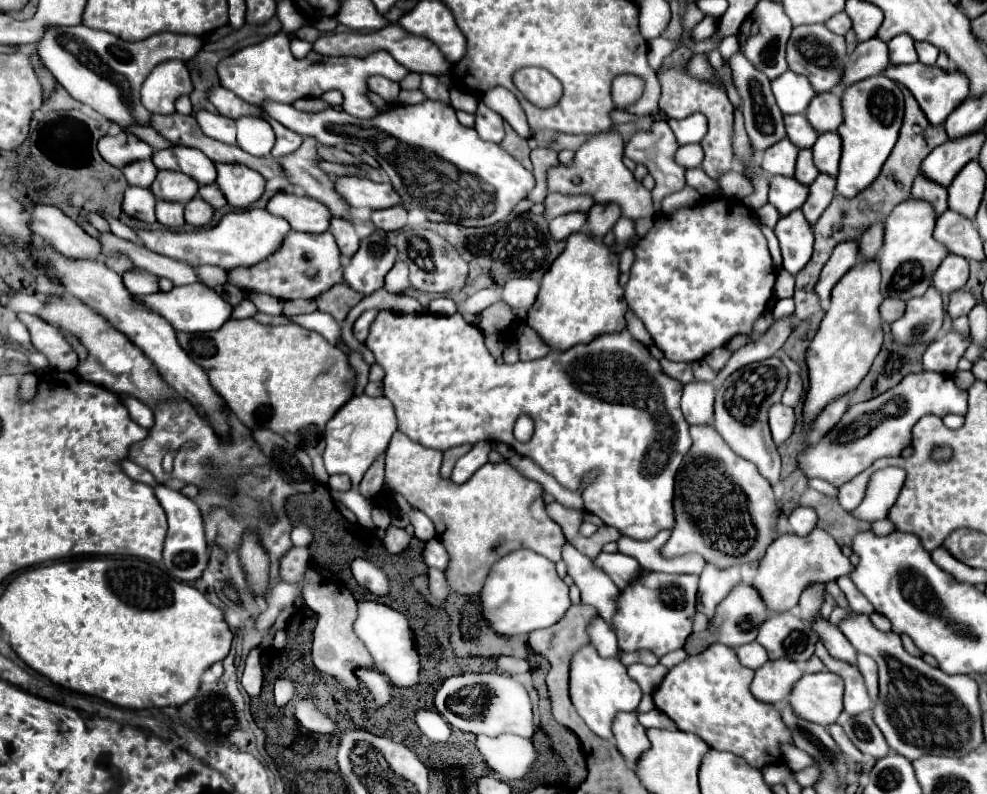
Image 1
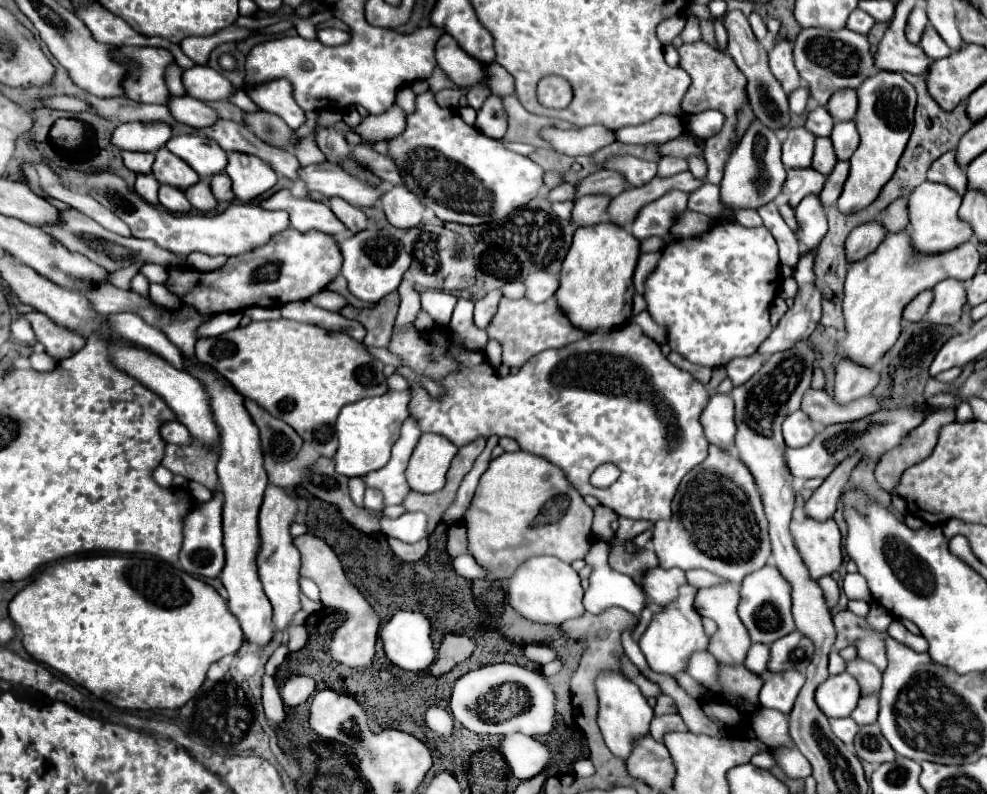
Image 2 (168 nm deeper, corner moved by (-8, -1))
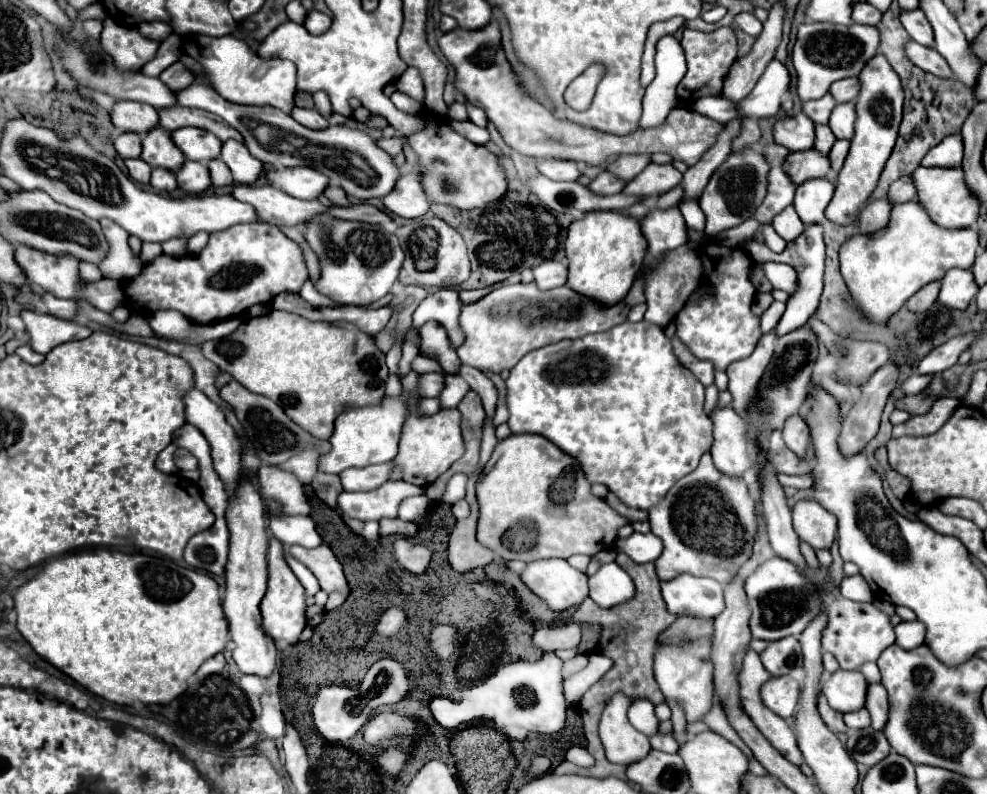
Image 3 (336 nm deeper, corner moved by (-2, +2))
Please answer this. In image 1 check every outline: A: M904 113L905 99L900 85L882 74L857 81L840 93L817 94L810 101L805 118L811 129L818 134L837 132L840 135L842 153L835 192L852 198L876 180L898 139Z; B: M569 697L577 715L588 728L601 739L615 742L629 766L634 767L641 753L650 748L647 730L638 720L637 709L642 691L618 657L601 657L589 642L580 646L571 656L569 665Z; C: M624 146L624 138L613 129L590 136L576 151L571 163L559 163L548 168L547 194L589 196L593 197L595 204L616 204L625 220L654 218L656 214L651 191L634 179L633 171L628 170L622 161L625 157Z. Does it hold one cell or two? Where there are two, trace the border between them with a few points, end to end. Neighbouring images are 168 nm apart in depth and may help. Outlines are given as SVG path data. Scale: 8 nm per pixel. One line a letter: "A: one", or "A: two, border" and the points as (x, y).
A: two, border (840, 93), (842, 120), (836, 129), (837, 131)
B: two, border (636, 711), (620, 711), (614, 717), (610, 727), (612, 740)
C: one

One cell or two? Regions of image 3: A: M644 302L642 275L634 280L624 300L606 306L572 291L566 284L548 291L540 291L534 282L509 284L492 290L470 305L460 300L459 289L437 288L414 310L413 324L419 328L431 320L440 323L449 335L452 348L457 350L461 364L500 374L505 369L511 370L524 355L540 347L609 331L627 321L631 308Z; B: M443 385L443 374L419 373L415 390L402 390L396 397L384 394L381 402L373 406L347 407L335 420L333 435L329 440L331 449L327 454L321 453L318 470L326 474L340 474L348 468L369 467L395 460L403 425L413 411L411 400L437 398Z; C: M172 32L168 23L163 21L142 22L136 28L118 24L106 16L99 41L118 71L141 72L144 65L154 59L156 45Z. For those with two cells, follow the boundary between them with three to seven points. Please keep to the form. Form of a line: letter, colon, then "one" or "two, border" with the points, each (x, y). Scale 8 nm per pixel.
A: two, border (465, 304), (460, 309), (458, 315), (459, 325), (465, 338), (457, 349)
B: one
C: two, border (137, 27), (140, 33), (150, 38), (156, 44)

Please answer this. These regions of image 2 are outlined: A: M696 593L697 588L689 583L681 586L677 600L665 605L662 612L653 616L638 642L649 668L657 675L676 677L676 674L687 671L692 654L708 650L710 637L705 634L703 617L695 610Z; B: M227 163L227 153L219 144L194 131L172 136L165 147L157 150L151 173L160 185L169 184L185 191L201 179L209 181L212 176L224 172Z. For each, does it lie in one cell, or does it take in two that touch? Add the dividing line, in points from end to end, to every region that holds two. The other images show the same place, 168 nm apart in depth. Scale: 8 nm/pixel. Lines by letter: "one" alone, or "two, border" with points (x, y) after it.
A: one
B: two, border (164, 147), (183, 159), (197, 173), (200, 179)

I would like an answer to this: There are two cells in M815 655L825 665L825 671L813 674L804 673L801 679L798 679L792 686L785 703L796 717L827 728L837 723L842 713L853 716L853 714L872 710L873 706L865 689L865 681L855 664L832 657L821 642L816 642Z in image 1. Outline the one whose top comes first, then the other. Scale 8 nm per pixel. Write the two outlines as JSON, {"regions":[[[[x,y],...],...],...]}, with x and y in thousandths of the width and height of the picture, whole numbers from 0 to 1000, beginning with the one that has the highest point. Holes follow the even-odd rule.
{"regions":[[[[827,809],[826,825],[834,834],[836,844],[851,851],[854,856],[854,898],[864,902],[864,899],[883,894],[884,889],[876,868],[876,858],[866,836],[843,827],[832,809]]],[[[839,844],[815,848],[802,864],[795,888],[806,903],[838,917],[854,898],[854,870],[854,856]]]]}

